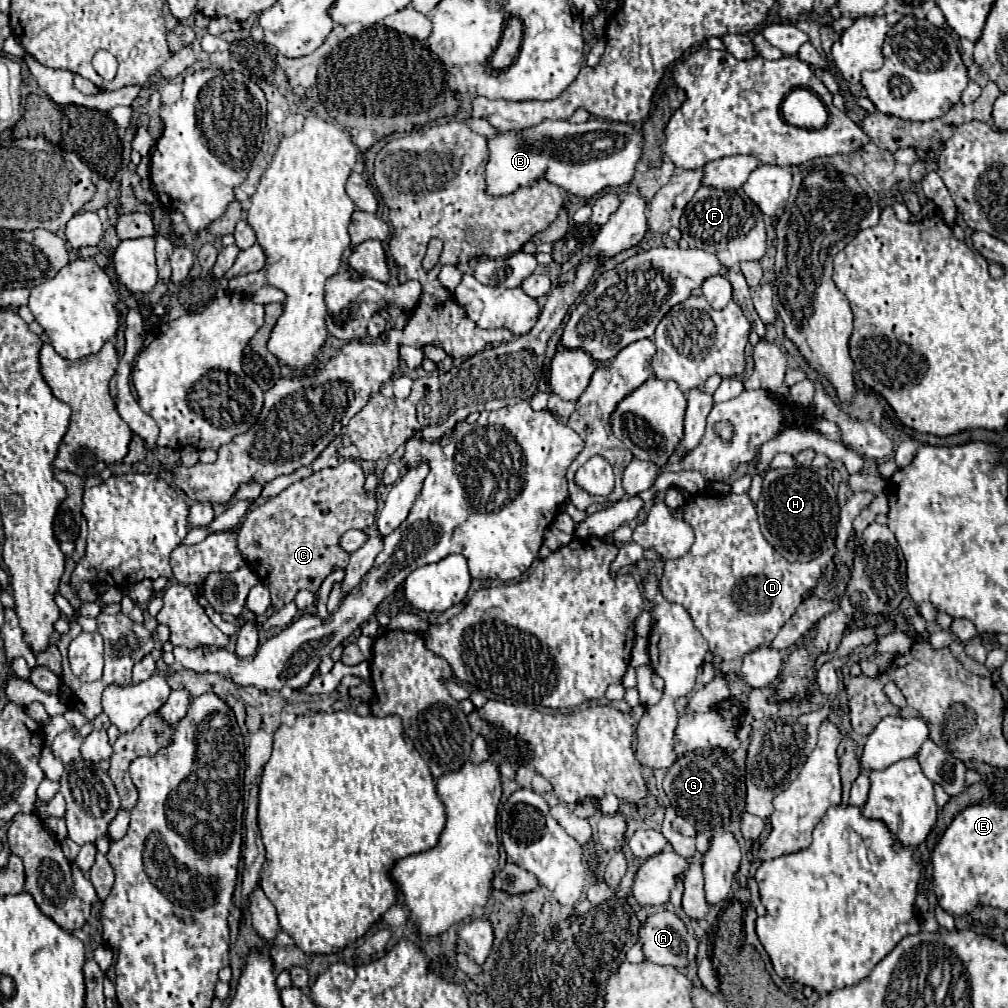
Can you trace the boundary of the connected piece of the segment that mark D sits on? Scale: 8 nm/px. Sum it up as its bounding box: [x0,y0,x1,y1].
[660,493,834,661]

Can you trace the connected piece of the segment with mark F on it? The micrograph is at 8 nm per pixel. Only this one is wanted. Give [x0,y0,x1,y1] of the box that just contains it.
[686,185,768,267]

